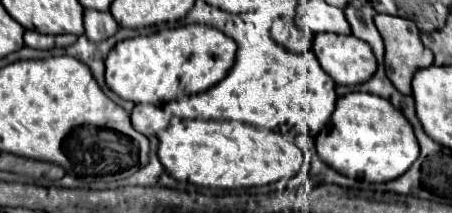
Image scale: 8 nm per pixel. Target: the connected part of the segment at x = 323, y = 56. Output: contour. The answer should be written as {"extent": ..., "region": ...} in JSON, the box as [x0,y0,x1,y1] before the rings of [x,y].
{"extent":[313,33,377,85],"region":[[[319,33],[313,39],[313,51],[323,71],[339,85],[365,83],[377,69],[371,47],[353,35]]]}

